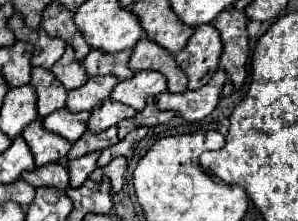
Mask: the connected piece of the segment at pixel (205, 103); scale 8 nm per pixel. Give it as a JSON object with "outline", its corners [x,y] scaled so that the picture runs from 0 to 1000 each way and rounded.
{"outline":[[[728,317],[681,398],[628,407],[614,425],[554,416],[527,434],[520,462],[534,498],[581,498],[628,552],[668,552],[721,498],[748,380],[755,380],[755,326]]]}

